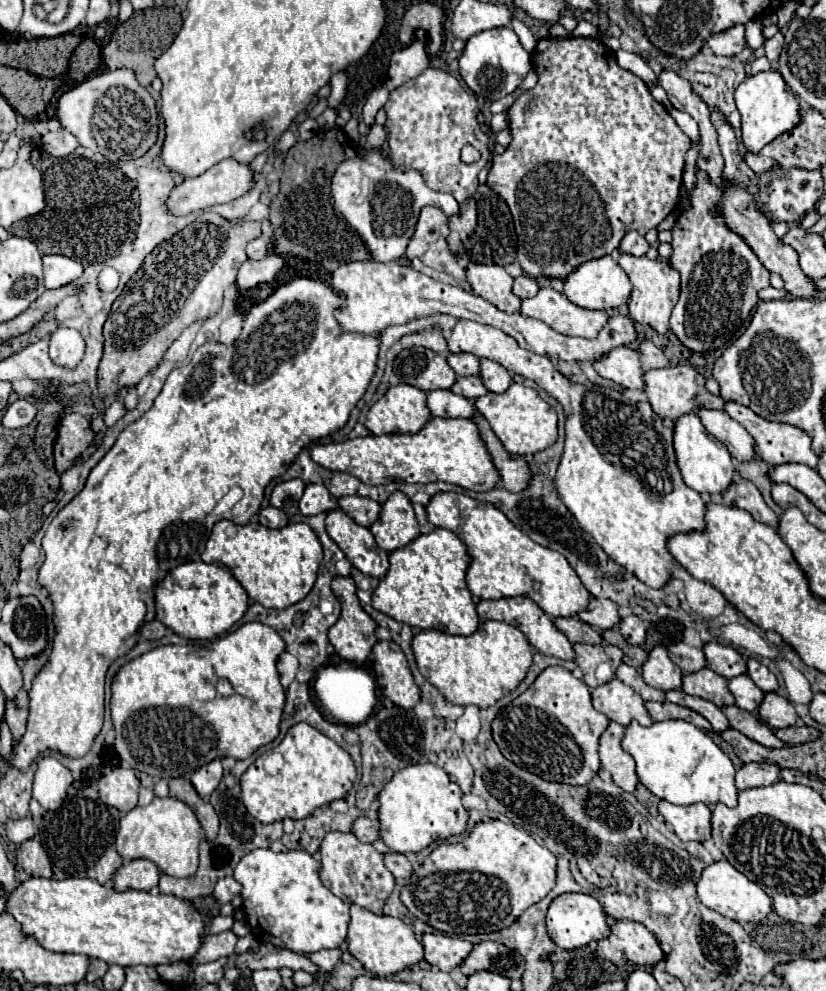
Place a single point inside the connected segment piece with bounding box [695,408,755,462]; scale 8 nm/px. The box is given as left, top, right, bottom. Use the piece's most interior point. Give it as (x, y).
(736, 439)

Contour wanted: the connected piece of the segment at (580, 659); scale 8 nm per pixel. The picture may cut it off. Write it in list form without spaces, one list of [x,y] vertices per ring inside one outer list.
[[[573,644],[575,662],[583,670],[583,682],[589,688],[597,688],[615,678],[615,670],[621,664],[623,652],[617,646],[603,644]]]

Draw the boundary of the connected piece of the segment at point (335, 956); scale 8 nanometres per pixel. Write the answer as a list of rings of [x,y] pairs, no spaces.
[[[335,948],[335,950],[321,950],[321,952],[315,952],[315,954],[311,954],[309,958],[319,966],[319,970],[329,972],[329,970],[339,962],[341,954],[343,954],[343,950],[341,950],[341,948]]]

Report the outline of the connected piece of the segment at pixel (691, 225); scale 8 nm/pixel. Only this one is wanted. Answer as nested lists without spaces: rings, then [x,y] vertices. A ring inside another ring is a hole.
[[[697,174],[697,184],[689,194],[691,208],[681,212],[671,228],[673,254],[669,258],[669,264],[681,274],[681,296],[671,314],[671,330],[685,348],[703,354],[725,346],[743,328],[743,324],[749,320],[751,310],[759,302],[759,290],[769,286],[769,270],[759,262],[755,252],[751,252],[747,242],[727,228],[725,216],[721,212],[723,186],[713,184],[705,174]]]

